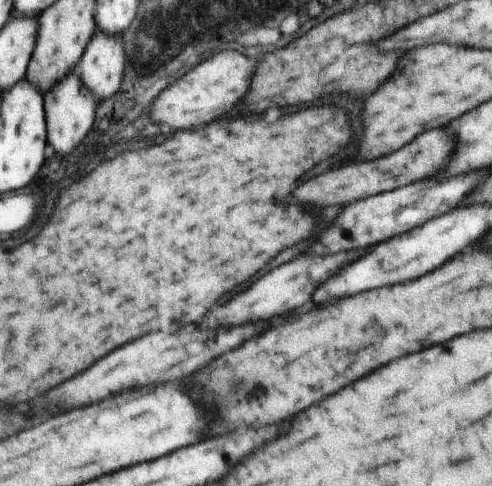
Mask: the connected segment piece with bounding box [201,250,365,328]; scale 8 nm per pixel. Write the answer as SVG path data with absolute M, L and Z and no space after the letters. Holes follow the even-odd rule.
M349 250L349 252L329 254L329 256L307 256L307 254L297 256L295 260L269 270L265 276L255 280L245 292L239 292L227 304L213 308L213 312L209 312L209 316L205 316L205 320L201 320L201 326L215 328L221 324L243 324L243 322L253 322L253 320L269 320L273 316L281 316L289 310L301 308L305 304L309 306L313 290L319 284L323 284L327 278L337 274L343 266L357 260L357 256L361 256L363 252L365 250ZM325 274L327 274L327 278L325 278Z

